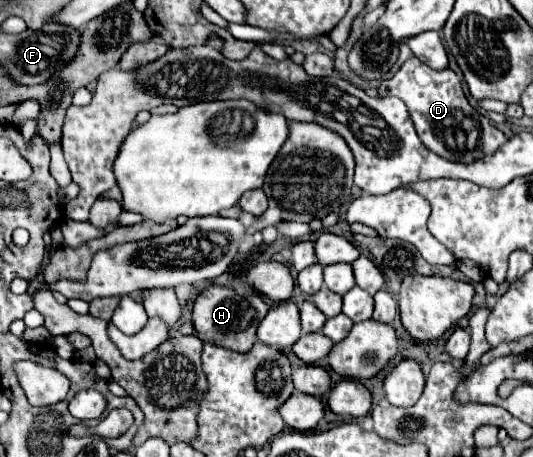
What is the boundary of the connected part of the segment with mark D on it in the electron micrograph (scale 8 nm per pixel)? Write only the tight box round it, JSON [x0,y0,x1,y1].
[378,57,508,163]

